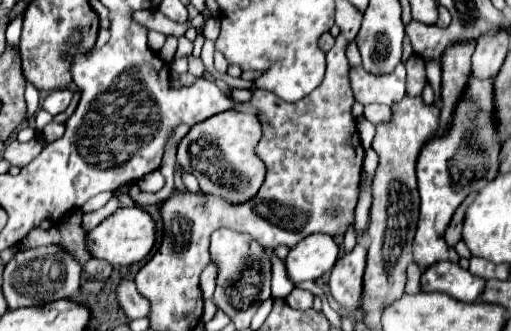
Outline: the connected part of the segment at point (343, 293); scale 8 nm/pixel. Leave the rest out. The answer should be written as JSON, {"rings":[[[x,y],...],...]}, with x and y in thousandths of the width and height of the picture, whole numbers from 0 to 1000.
{"rings":[[[699,737],[687,767],[671,767],[659,785],[648,822],[648,852],[644,852],[648,894],[679,931],[695,931],[710,882],[714,773],[718,773],[718,749]]]}

